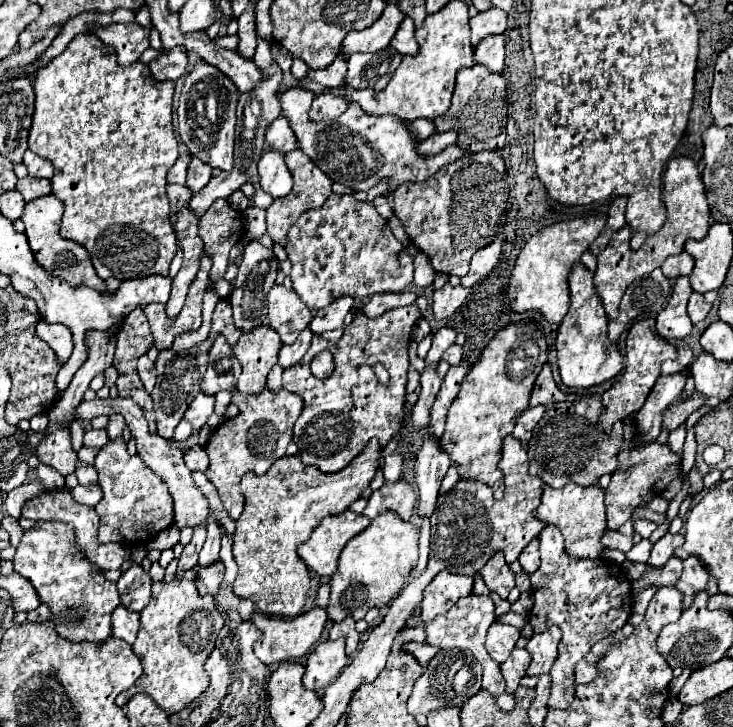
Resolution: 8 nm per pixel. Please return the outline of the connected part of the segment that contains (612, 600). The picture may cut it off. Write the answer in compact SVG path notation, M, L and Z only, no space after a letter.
M546 526L540 536L540 558L542 564L540 568L530 576L532 580L532 594L534 594L534 608L532 614L528 614L528 622L532 624L534 632L542 632L546 626L560 626L562 630L562 642L560 642L560 650L558 650L558 660L554 662L552 670L550 670L550 678L552 678L552 694L548 700L550 708L560 708L566 710L570 708L572 700L574 700L574 666L578 664L578 660L582 660L596 642L600 642L602 638L614 634L616 630L620 630L628 616L632 614L632 588L630 582L626 580L626 576L622 574L622 570L616 564L608 564L604 560L588 560L588 558L574 558L568 556L564 550L564 542L562 542L562 534L556 526Z

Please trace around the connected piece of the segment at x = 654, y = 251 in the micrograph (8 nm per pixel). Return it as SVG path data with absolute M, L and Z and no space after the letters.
M680 156L680 158L674 158L674 160L668 162L666 174L664 174L664 196L662 196L662 200L664 200L664 208L668 212L668 218L666 218L664 226L654 236L650 236L638 252L630 250L630 230L628 230L628 226L624 226L622 230L614 232L608 246L598 256L598 268L594 272L594 284L596 284L596 294L600 296L608 318L618 316L620 300L622 300L626 288L636 278L650 274L668 256L680 254L684 250L684 242L688 238L702 240L708 234L710 208L708 208L708 202L706 202L704 184L702 184L700 174L698 174L698 164L694 160Z

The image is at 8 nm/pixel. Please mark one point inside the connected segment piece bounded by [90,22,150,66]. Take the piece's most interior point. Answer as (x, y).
(129, 40)

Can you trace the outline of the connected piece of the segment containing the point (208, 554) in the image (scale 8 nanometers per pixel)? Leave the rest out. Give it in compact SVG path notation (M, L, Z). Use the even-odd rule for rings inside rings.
M212 520L208 524L208 538L206 538L206 544L200 552L200 560L198 564L204 568L204 566L210 566L214 564L214 560L218 560L218 552L220 552L220 528L218 524Z

